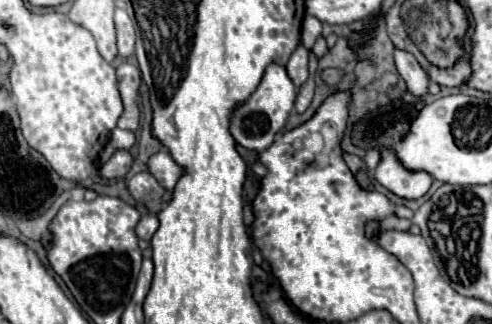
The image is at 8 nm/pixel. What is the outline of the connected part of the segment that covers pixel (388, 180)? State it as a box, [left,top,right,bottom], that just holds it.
[375,149,431,199]

